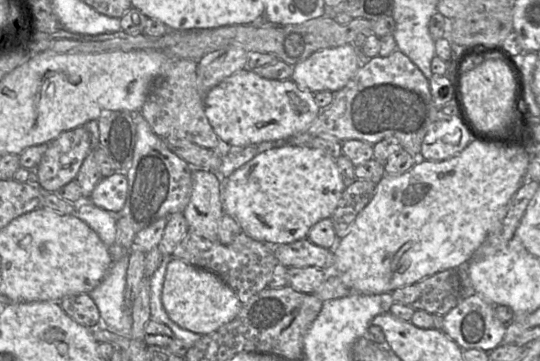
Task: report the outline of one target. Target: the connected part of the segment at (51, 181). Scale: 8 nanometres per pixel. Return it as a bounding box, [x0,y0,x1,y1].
[37,127,91,193]

